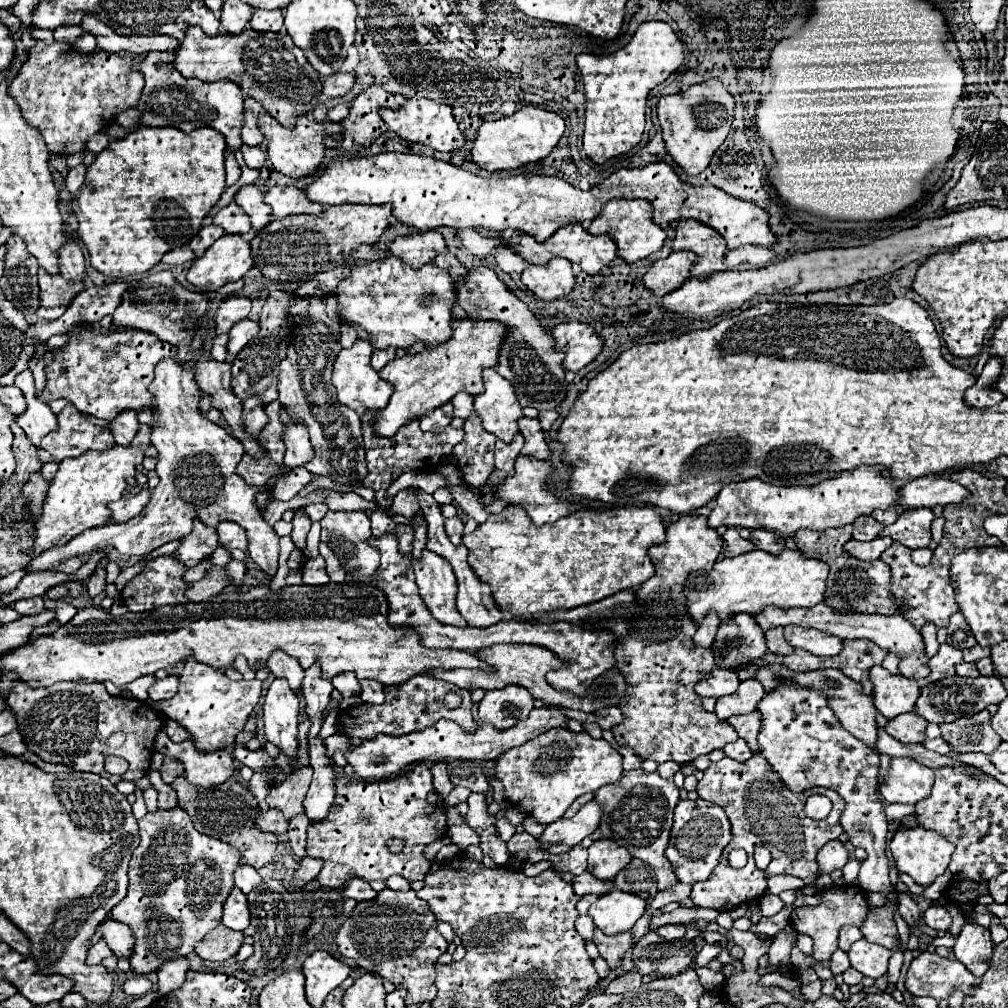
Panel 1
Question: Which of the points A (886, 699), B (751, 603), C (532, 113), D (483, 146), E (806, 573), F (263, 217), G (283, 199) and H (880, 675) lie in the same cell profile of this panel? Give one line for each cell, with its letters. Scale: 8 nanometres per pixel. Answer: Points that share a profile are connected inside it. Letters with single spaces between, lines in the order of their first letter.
A H
B E
C D
F
G

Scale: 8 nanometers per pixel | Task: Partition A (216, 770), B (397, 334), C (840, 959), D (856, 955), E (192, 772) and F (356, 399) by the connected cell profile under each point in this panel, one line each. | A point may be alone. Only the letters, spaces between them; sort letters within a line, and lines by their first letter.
A E
B
C
D
F

